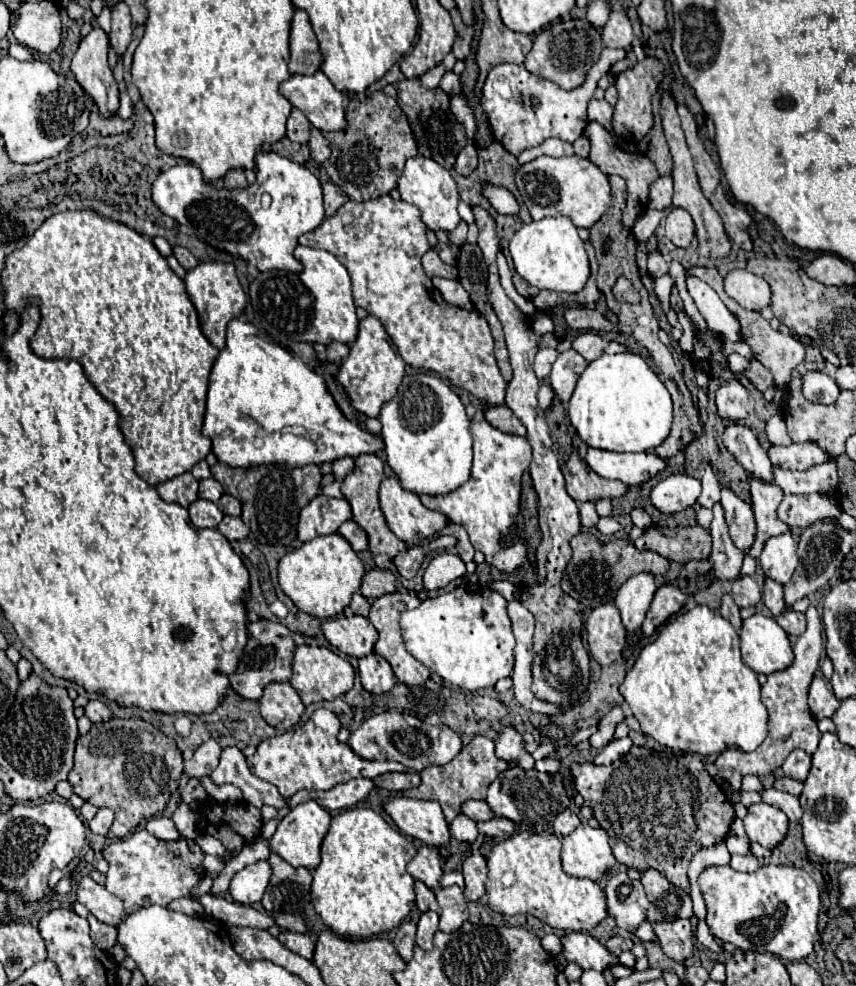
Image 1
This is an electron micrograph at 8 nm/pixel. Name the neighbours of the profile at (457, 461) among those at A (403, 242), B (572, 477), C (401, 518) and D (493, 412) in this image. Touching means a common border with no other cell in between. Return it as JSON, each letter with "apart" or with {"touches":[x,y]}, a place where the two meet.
{"A":{"touches":[436,374]},"B":"apart","C":{"touches":[405,487]},"D":"apart"}

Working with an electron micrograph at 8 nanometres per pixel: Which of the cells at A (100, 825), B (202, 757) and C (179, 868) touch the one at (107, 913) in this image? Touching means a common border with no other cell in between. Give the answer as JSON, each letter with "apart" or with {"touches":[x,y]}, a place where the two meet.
{"A":"apart","B":"apart","C":{"touches":[116,897]}}

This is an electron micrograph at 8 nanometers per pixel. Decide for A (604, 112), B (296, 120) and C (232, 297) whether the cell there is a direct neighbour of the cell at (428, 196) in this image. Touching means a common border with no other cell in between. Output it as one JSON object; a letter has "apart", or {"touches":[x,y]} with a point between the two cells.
{"A":"apart","B":"apart","C":"apart"}

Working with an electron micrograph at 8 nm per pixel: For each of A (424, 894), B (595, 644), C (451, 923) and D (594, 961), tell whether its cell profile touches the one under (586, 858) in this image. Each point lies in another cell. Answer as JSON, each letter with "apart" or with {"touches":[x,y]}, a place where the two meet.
{"A":"apart","B":"apart","C":"apart","D":"apart"}

